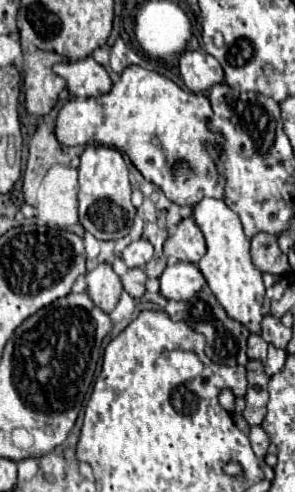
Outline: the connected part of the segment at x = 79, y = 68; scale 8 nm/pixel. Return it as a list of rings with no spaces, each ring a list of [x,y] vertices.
[[[86,57],[76,63],[58,63],[52,67],[52,71],[66,79],[68,91],[74,97],[104,95],[112,87],[112,79],[108,71],[92,57]]]

